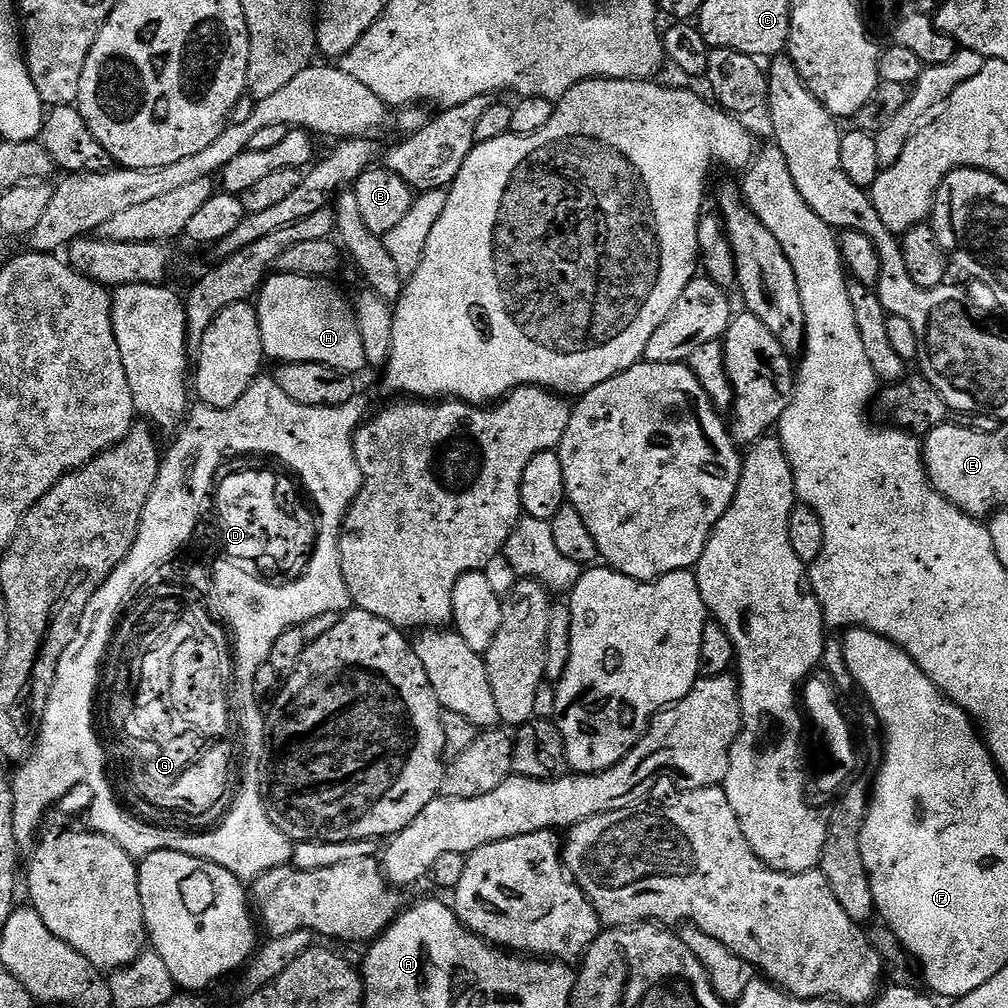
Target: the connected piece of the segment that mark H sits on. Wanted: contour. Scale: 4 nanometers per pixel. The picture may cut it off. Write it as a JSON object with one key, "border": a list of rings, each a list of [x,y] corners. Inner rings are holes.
{"border":[[[276,272],[260,285],[254,307],[262,330],[264,355],[269,361],[276,360],[280,364],[314,362],[349,374],[365,371],[366,354],[355,307],[332,282],[319,276]]]}

